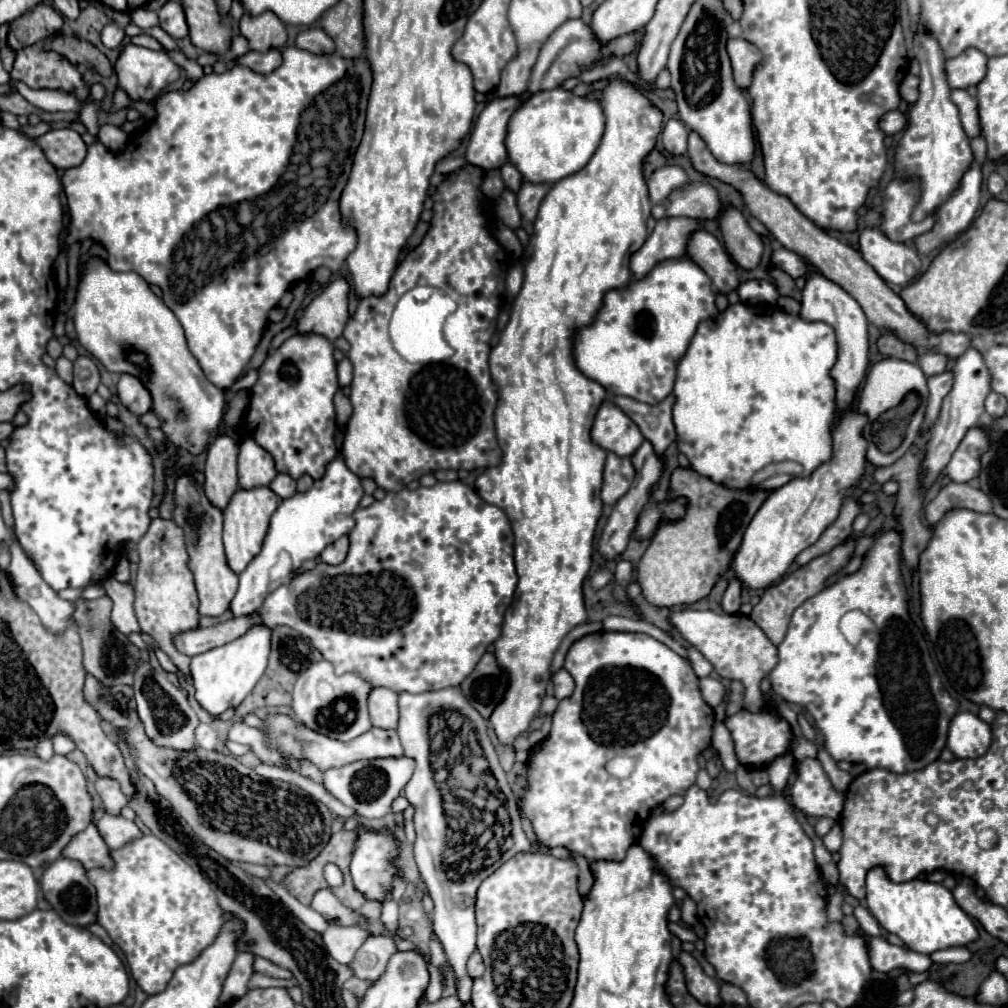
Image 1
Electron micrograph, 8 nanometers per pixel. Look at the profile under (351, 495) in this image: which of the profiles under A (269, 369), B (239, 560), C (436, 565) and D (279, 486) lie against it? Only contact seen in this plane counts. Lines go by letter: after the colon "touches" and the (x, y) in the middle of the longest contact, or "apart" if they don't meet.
A: touches (326, 467)
B: touches (263, 538)
C: touches (267, 596)
D: touches (289, 497)

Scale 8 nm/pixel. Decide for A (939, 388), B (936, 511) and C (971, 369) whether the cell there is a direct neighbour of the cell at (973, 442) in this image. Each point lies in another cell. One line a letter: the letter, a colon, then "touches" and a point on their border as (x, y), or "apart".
A: apart
B: touches (959, 482)
C: touches (958, 445)

